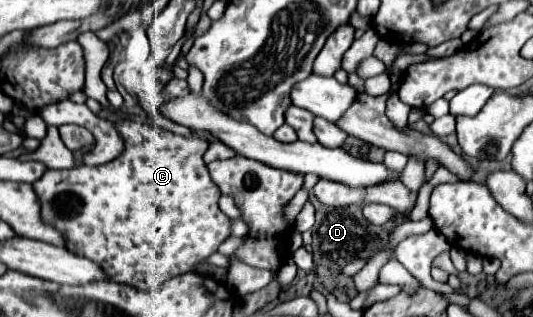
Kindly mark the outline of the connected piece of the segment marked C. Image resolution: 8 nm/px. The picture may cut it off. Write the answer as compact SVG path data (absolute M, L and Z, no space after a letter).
M119 119L115 121L115 129L119 131L121 139L123 139L123 151L119 157L115 157L113 161L99 165L99 167L73 167L73 169L63 169L63 171L53 171L49 169L39 183L33 183L35 193L39 195L39 203L41 203L41 219L47 225L53 225L57 231L61 231L63 239L67 239L65 249L67 251L75 251L75 255L87 255L87 259L91 259L93 263L99 263L99 267L103 267L103 271L107 271L107 281L111 283L123 283L135 289L151 289L151 287L159 287L161 283L165 283L167 279L193 271L195 265L203 259L207 259L209 255L213 255L219 247L219 243L223 243L229 237L229 217L225 213L221 213L217 201L219 201L219 187L211 181L207 167L203 163L203 153L207 149L207 143L195 137L181 137L175 135L171 131L165 131L161 127L155 127L151 123L139 123L139 121L131 121L131 119Z

